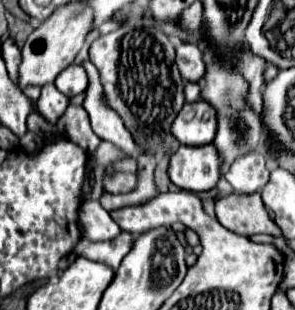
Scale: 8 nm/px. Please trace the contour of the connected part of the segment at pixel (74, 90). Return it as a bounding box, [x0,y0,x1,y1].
[55,65,87,97]

